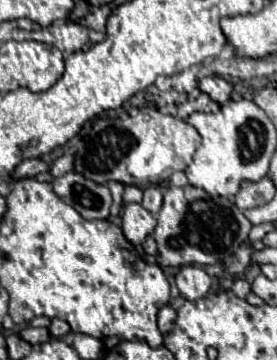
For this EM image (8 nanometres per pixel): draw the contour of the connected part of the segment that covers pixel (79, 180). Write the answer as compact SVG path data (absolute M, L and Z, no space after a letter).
M69 172L53 182L53 192L85 220L107 220L111 208L111 192L107 186L87 180L83 174Z

